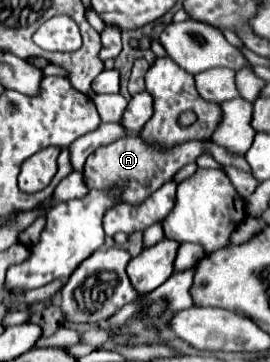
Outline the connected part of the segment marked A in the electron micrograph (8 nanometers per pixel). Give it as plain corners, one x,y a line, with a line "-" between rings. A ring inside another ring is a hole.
123,138
117,140
115,144
103,146
99,150
95,150
91,154
91,158
87,158
85,164
85,182
89,188
95,190
107,190
107,188
115,188
115,186
123,186
123,202
127,204
141,204
145,198
149,198
149,194
153,194
161,184
169,182
185,164
195,162
199,156
209,154
213,156
219,164
225,166
233,166
237,170
243,170
247,174
251,174
251,168
245,160
245,156
241,154
231,154
227,148
215,144
215,142
185,142
181,146
175,146
173,150
159,150
153,148
149,144
145,144
141,138

